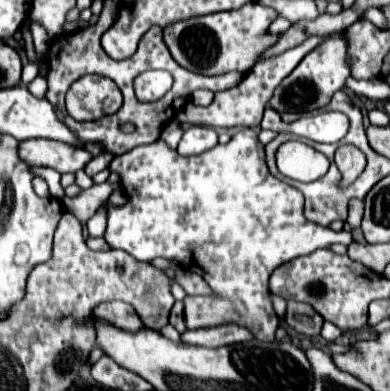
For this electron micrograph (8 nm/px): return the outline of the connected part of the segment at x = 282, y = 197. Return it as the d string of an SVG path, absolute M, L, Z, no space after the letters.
M243 129L235 133L227 145L217 145L215 149L195 157L181 157L177 151L169 149L163 139L139 145L129 153L115 157L115 173L121 175L121 185L129 203L123 207L103 205L107 211L107 231L103 237L111 249L123 249L138 261L177 259L183 267L193 267L203 275L217 297L185 297L187 329L239 323L251 329L257 339L273 341L279 325L267 283L273 269L333 243L351 245L353 241L349 231L335 233L329 227L319 227L307 221L303 217L303 195L273 175L269 177L263 153L265 149L259 143L257 133L253 129Z

